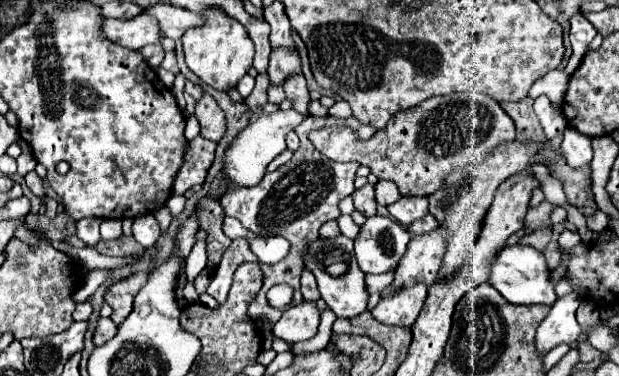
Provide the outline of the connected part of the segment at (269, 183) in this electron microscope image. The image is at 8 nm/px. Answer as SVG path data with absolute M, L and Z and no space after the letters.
M307 116L295 128L295 132L301 140L301 146L295 150L293 158L287 164L283 164L279 170L263 176L263 180L257 186L251 186L251 188L231 186L219 200L225 214L235 216L247 230L253 230L261 236L281 234L291 242L291 250L281 262L259 264L261 272L263 272L263 286L249 306L249 316L253 316L253 318L265 318L271 324L275 324L281 318L283 310L269 306L267 296L265 296L267 290L275 284L285 282L285 284L293 286L295 294L293 294L291 305L299 304L303 300L301 290L299 290L299 276L303 270L303 258L305 258L311 242L315 242L319 238L319 228L323 226L323 222L339 218L339 208L337 208L339 200L355 192L353 180L355 180L355 170L359 168L359 164L333 162L327 156L321 156L321 152L317 152L309 140L311 130L319 130L319 128L327 128L327 126L349 126L355 132L355 136L361 140L367 140L377 132L371 126L361 124L353 118L343 120L343 118L333 118L333 116L325 116L325 118Z

